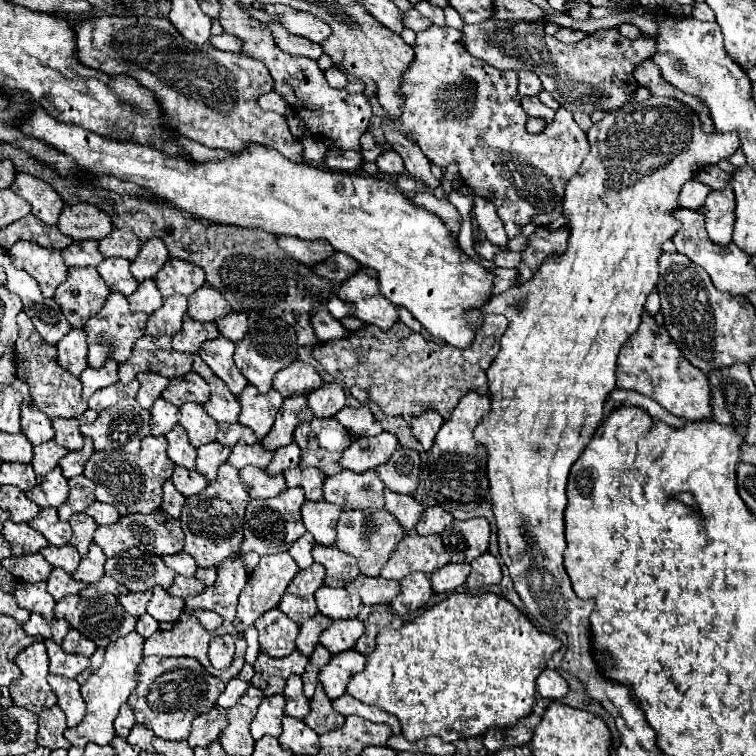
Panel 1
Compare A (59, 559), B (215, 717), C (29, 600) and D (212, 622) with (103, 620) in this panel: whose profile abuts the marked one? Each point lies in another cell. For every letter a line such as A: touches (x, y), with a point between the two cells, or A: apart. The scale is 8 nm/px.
A: apart
B: apart
C: touches (53, 610)
D: apart

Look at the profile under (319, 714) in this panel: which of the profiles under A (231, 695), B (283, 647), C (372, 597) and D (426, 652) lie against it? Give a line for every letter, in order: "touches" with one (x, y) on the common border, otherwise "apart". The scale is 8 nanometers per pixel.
A: apart
B: apart
C: apart
D: apart

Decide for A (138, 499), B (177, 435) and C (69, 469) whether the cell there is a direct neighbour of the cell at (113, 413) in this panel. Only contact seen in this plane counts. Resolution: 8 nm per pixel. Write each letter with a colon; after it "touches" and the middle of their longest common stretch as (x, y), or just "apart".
A: touches (123, 450)
B: apart
C: touches (91, 441)

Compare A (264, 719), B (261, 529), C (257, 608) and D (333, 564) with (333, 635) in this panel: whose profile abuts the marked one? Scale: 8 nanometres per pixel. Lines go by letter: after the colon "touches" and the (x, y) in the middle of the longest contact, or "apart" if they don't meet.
A: apart
B: apart
C: apart
D: apart

